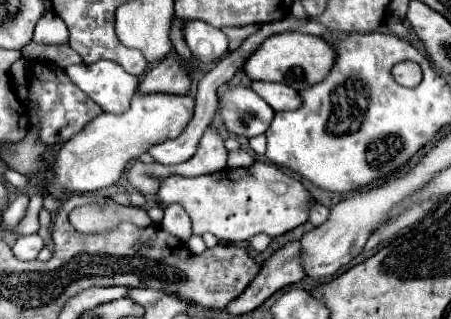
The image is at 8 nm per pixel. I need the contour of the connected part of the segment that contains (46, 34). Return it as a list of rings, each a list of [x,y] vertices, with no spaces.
[[[47,12],[47,14],[43,14],[43,18],[39,18],[39,22],[35,26],[33,40],[39,42],[39,44],[53,44],[53,46],[67,44],[69,30],[57,14]]]

